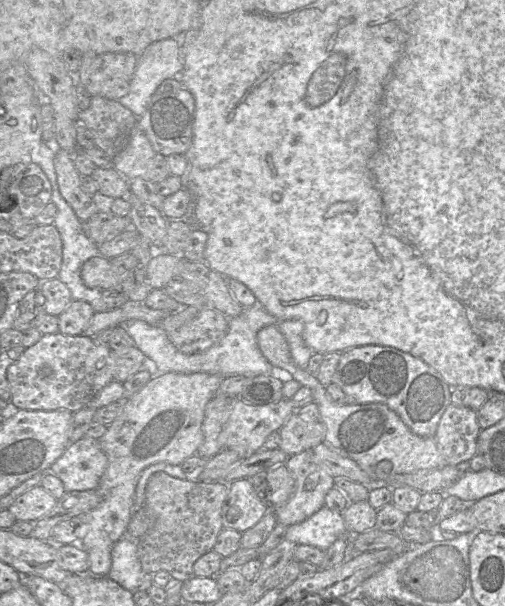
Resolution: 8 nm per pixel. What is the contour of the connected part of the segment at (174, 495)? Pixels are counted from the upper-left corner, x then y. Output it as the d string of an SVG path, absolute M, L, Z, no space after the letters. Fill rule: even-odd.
M157 472L149 478L145 490L145 510L149 518L149 528L137 541L138 558L144 573L154 574L164 570L182 582L194 576L194 563L213 549L216 538L223 529L221 511L228 487L229 484L224 482L202 482L195 477L180 480L164 472Z

